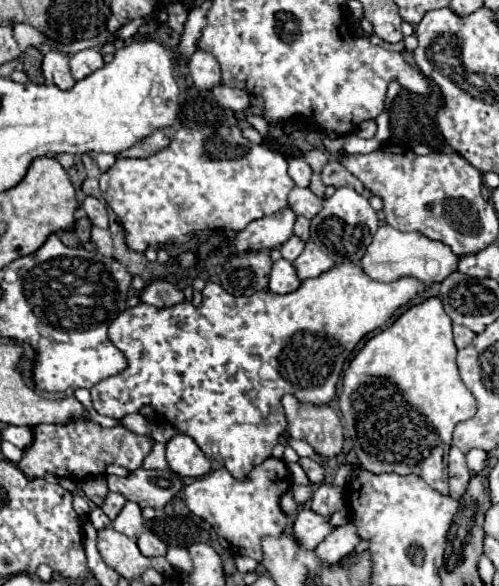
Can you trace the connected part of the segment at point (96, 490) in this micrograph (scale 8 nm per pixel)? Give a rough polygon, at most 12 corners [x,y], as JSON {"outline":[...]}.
{"outline":[[94,477],[82,481],[84,495],[102,507],[108,487],[106,479]]}

